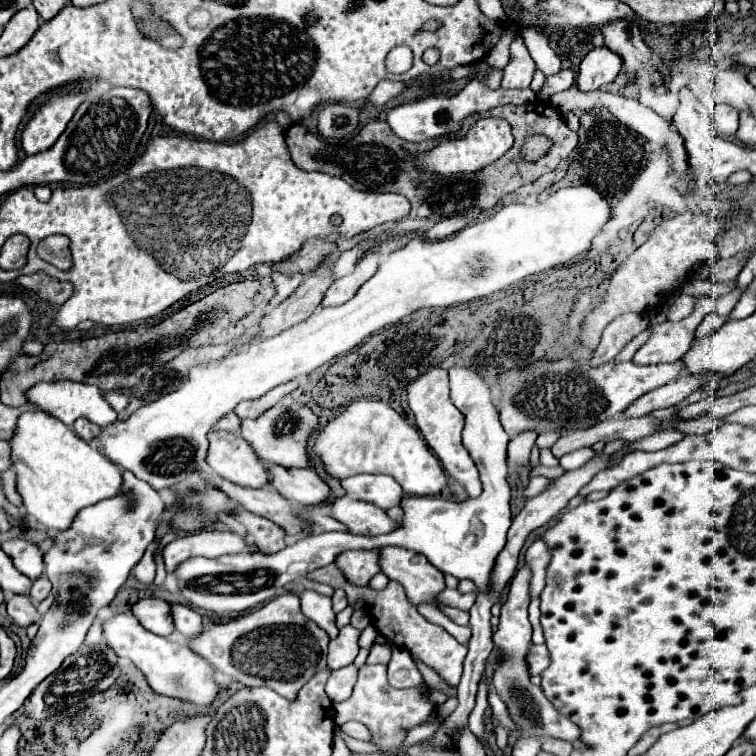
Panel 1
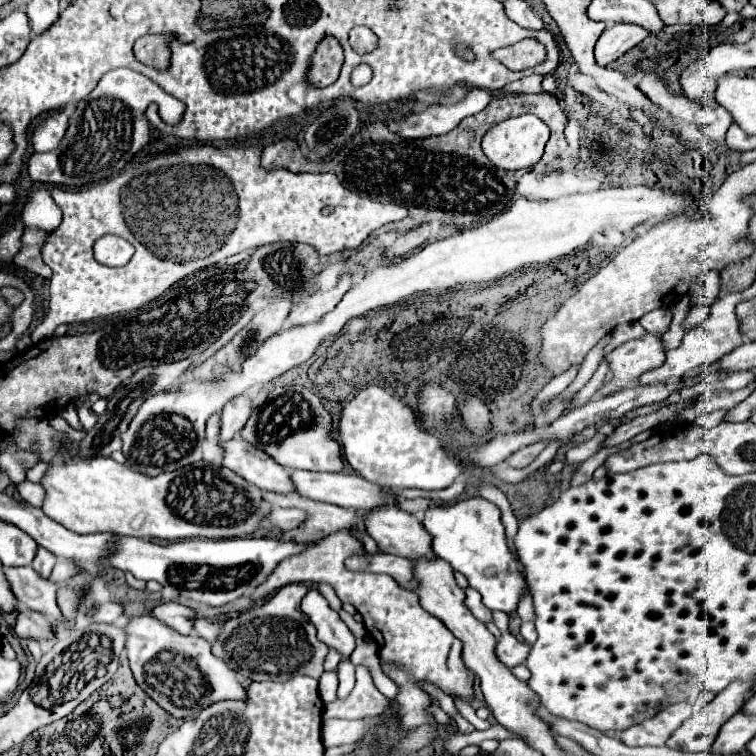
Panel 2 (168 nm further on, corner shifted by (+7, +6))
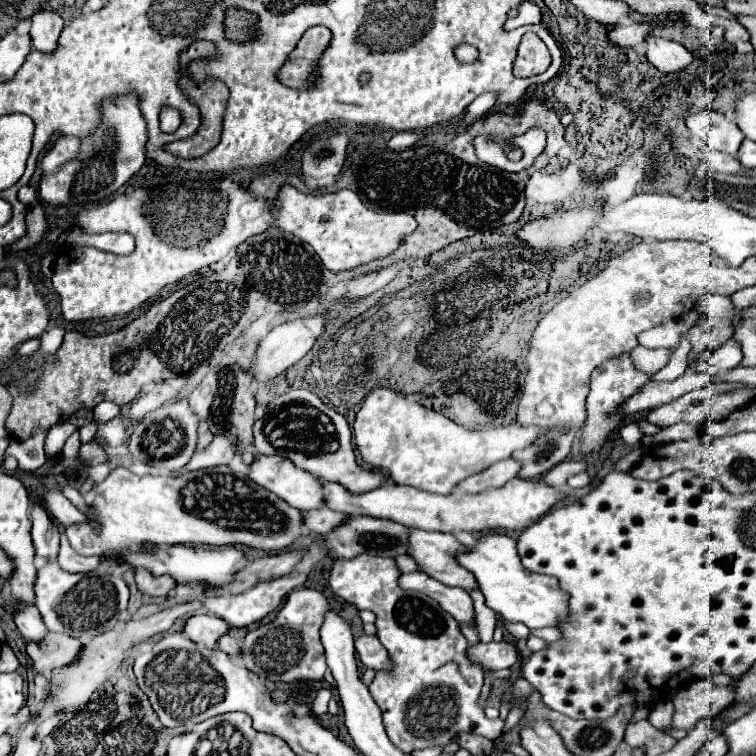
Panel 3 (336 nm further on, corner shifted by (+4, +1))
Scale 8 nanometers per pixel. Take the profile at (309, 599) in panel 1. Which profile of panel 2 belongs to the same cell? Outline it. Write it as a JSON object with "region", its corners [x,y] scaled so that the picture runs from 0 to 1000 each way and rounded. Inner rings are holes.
{"region":[[[409,779],[398,795],[398,808],[409,816],[409,821],[419,829],[419,843],[438,858],[446,858],[454,869],[462,869],[472,853],[464,832],[448,819],[446,808],[440,808],[433,792],[419,782]]]}

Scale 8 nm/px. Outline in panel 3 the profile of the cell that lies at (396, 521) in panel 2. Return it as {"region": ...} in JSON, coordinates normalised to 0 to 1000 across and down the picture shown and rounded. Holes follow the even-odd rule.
{"region":[[[545,701],[542,706],[542,733],[566,762],[593,775],[632,780],[627,759],[603,741],[603,733],[611,730],[619,730],[619,725],[608,720],[601,706],[563,701]]]}

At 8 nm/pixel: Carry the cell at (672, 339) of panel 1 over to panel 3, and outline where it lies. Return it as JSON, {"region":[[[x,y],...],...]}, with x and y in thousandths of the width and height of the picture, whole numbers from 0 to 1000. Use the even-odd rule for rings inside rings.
{"region":[[[823,468],[817,474],[810,474],[804,479],[796,479],[786,492],[783,492],[783,503],[780,503],[780,521],[778,521],[778,553],[775,561],[770,566],[767,582],[765,582],[765,595],[767,601],[780,601],[780,598],[791,598],[807,579],[807,574],[825,558],[825,553],[815,553],[815,537],[820,537],[820,532],[825,532],[825,526],[841,521],[841,516],[847,516],[847,511],[852,511],[852,505],[857,505],[860,497],[852,492],[844,492],[831,468]]]}

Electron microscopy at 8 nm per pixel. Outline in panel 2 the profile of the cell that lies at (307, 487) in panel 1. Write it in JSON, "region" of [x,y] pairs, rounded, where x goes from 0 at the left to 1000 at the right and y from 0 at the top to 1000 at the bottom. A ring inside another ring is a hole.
{"region":[[[388,623],[385,636],[390,649],[401,657],[440,665],[456,673],[467,671],[501,671],[515,665],[512,652],[480,631],[467,626],[417,626],[417,623]]]}

